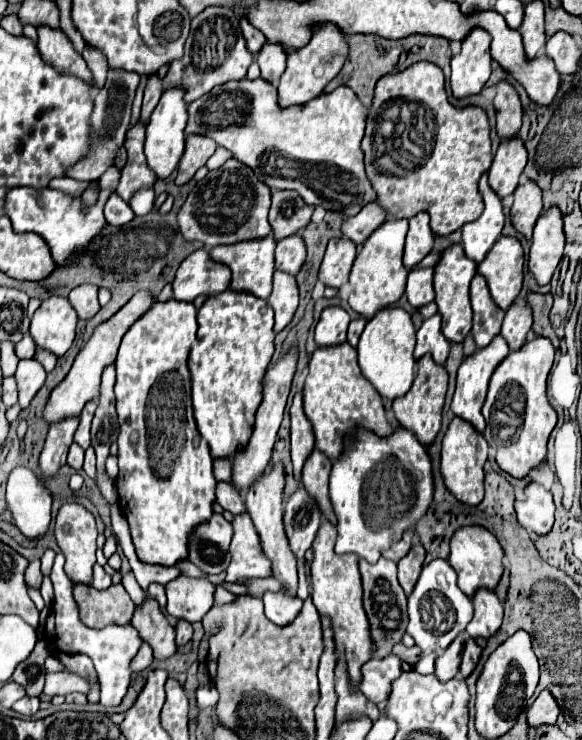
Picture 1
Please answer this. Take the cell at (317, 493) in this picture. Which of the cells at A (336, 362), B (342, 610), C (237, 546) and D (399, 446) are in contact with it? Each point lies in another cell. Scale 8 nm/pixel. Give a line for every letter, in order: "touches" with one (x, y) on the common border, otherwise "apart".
A: touches (323, 453)
B: touches (329, 521)
C: apart
D: touches (329, 494)

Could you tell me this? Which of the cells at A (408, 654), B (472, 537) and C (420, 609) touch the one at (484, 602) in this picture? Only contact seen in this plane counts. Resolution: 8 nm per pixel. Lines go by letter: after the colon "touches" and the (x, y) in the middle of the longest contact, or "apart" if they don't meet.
A: apart
B: touches (482, 588)
C: touches (472, 614)

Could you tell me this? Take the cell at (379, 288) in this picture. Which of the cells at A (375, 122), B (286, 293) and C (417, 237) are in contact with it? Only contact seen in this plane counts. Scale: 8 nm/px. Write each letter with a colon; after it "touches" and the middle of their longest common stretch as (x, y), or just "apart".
A: touches (397, 219)
B: apart
C: touches (403, 247)

